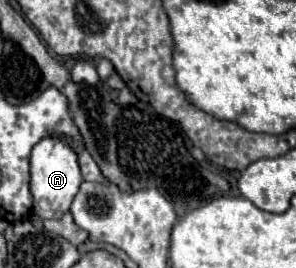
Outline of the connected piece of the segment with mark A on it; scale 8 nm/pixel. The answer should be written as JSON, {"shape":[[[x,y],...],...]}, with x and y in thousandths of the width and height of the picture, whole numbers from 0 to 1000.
{"shape":[[[145,511],[105,563],[105,728],[111,728],[111,802],[125,817],[111,825],[139,825],[139,817],[186,817],[186,810],[206,810],[220,787],[233,787],[240,772],[240,750],[253,735],[253,720],[267,713],[267,690],[274,690],[280,660],[274,660],[274,631],[267,631],[267,586],[260,586],[260,563],[220,526],[220,519],[199,519],[199,511]]]}

